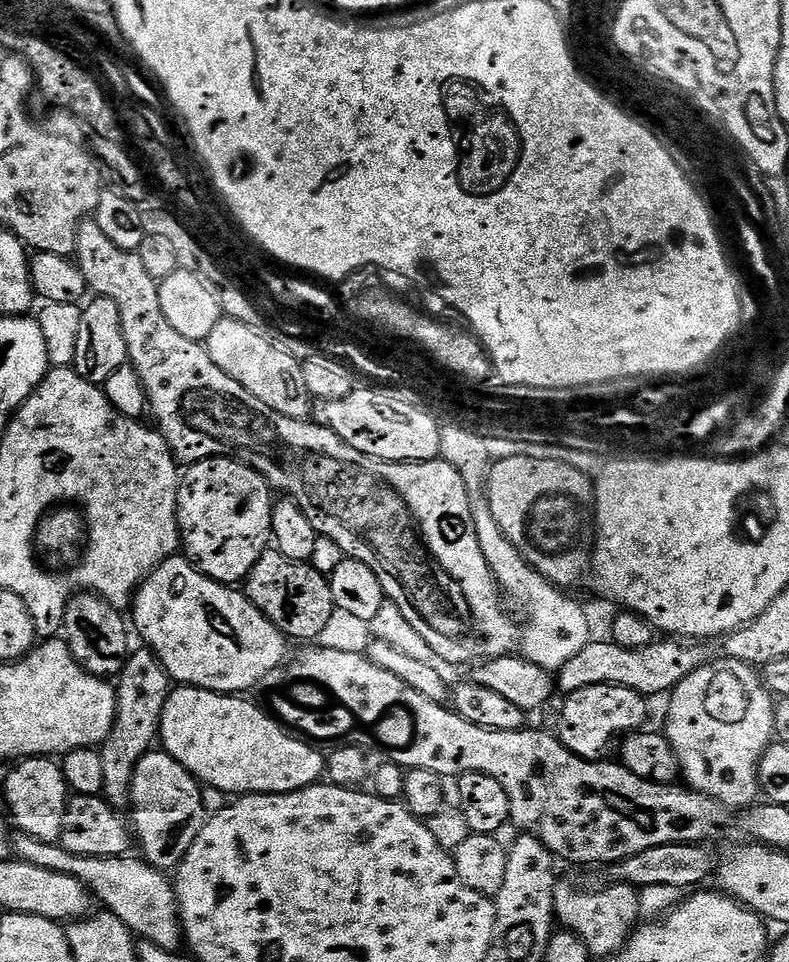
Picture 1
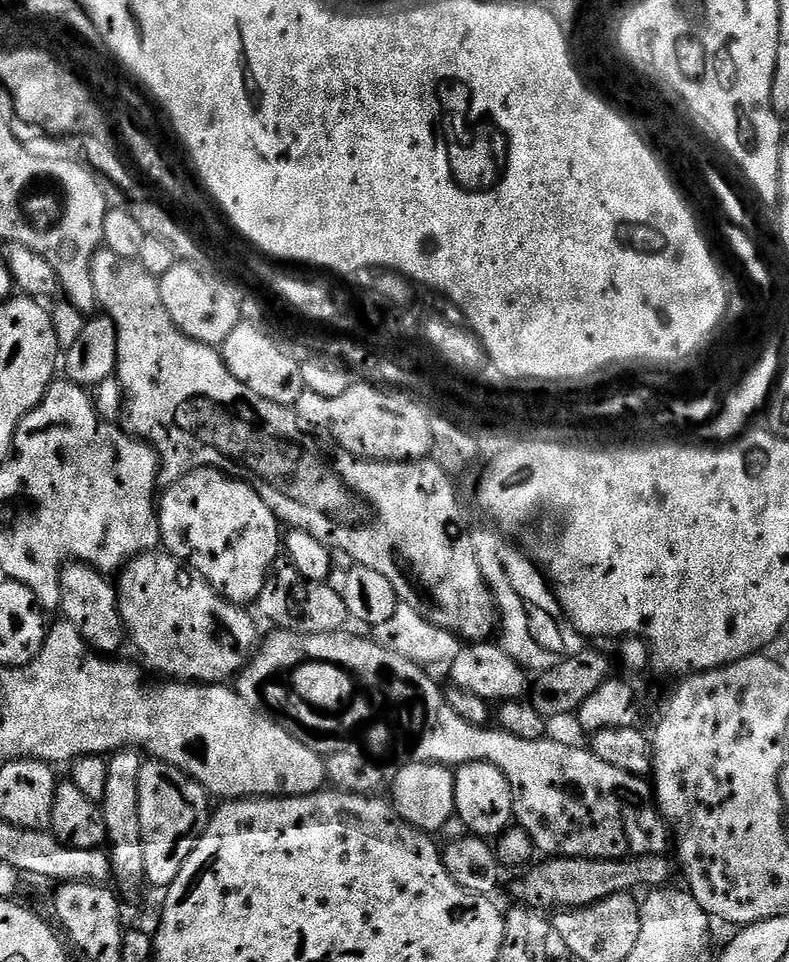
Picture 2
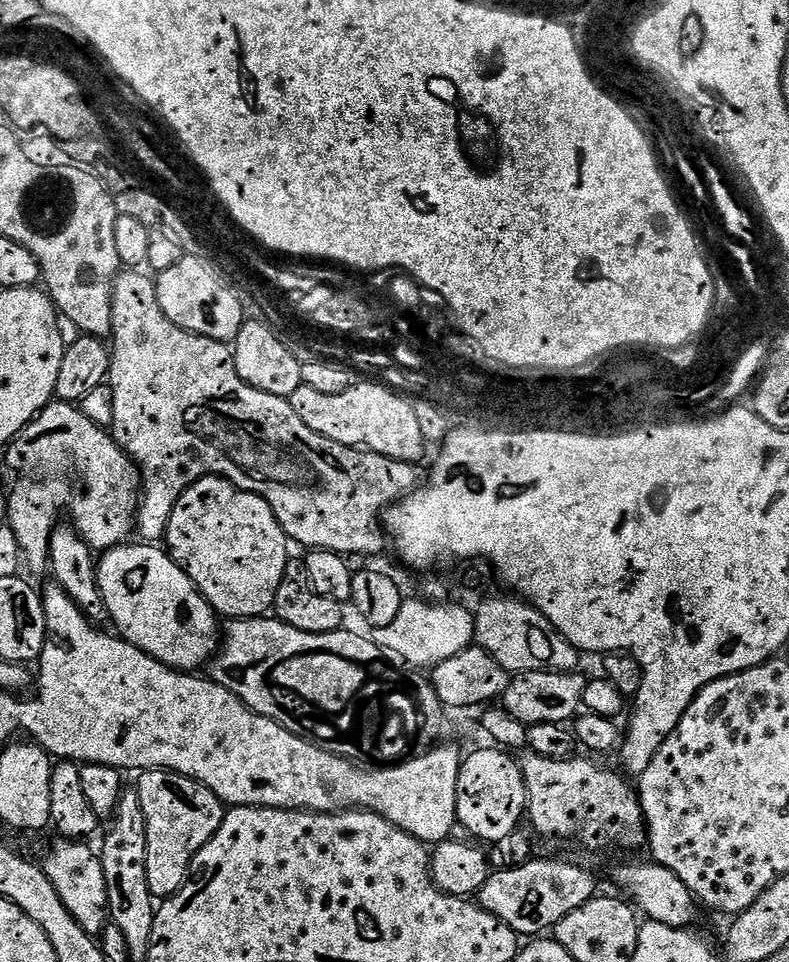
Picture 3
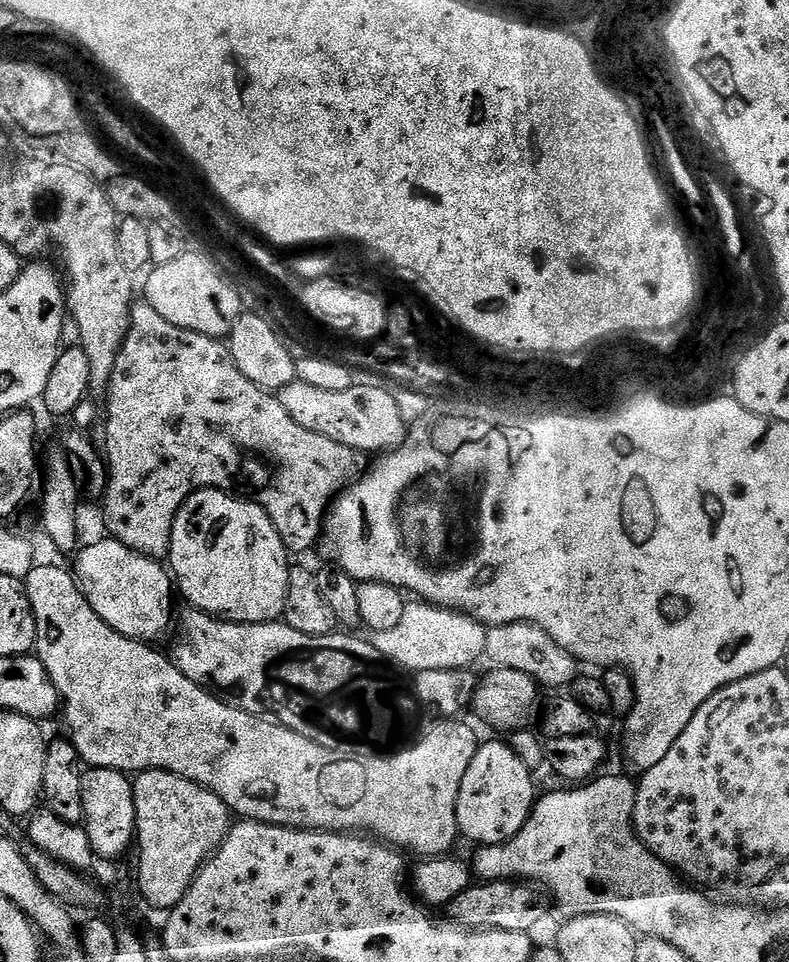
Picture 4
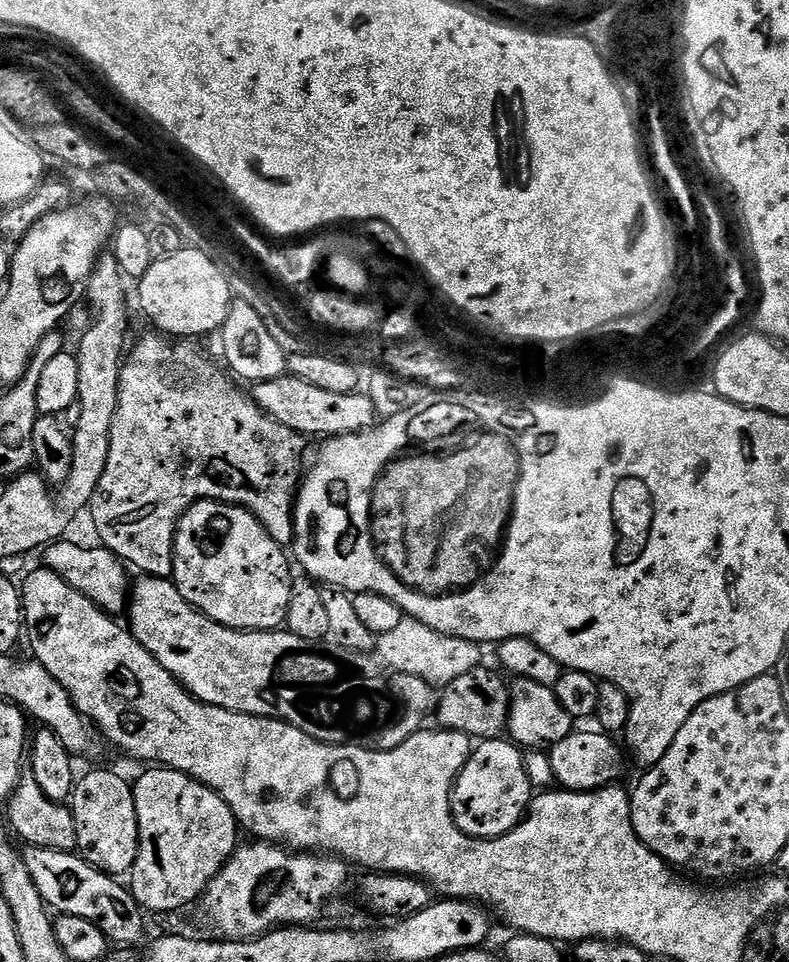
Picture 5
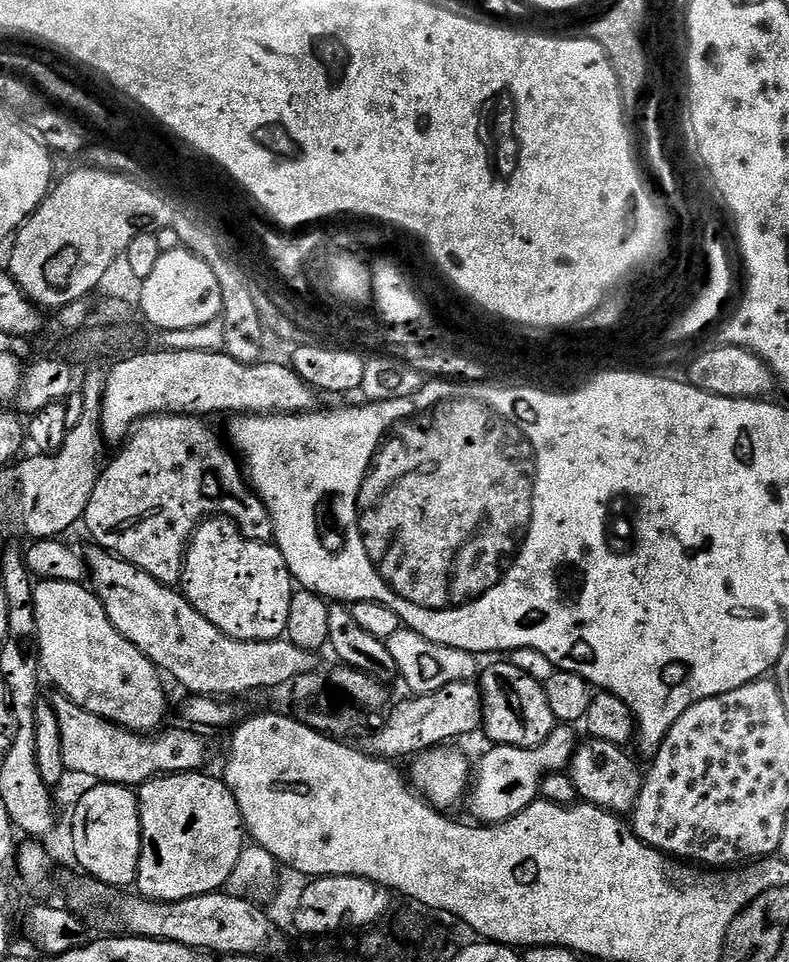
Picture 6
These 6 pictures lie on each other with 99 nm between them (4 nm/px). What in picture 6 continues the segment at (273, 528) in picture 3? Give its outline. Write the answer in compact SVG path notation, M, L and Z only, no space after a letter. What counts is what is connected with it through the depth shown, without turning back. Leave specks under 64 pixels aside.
M209 518L196 528L184 554L184 573L180 576L184 597L222 634L242 642L270 642L281 639L287 633L290 618L290 602L294 581L275 543L250 542L227 518Z

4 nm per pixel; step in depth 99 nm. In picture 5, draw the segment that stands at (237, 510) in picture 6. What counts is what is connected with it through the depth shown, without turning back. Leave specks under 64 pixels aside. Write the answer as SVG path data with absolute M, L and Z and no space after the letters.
M152 335L156 336L144 336L137 342L136 349L133 352L131 349L127 353L127 363L120 369L120 401L114 414L114 426L110 430L110 458L106 462L106 470L98 482L98 490L94 490L90 505L92 524L96 527L97 534L100 535L99 543L103 547L109 548L118 559L124 561L125 565L131 566L133 569L136 567L137 573L146 576L171 577L174 546L176 545L176 525L183 518L184 511L190 505L197 504L199 500L221 500L224 504L236 504L238 507L254 513L260 525L270 534L270 538L274 538L274 542L278 542L282 546L291 545L296 494L302 483L300 455L304 452L305 437L267 416L256 405L251 395L245 389L243 392L239 388L241 385L223 367L221 367L222 369L215 368L198 349L188 345L191 343L173 342L163 335Z

